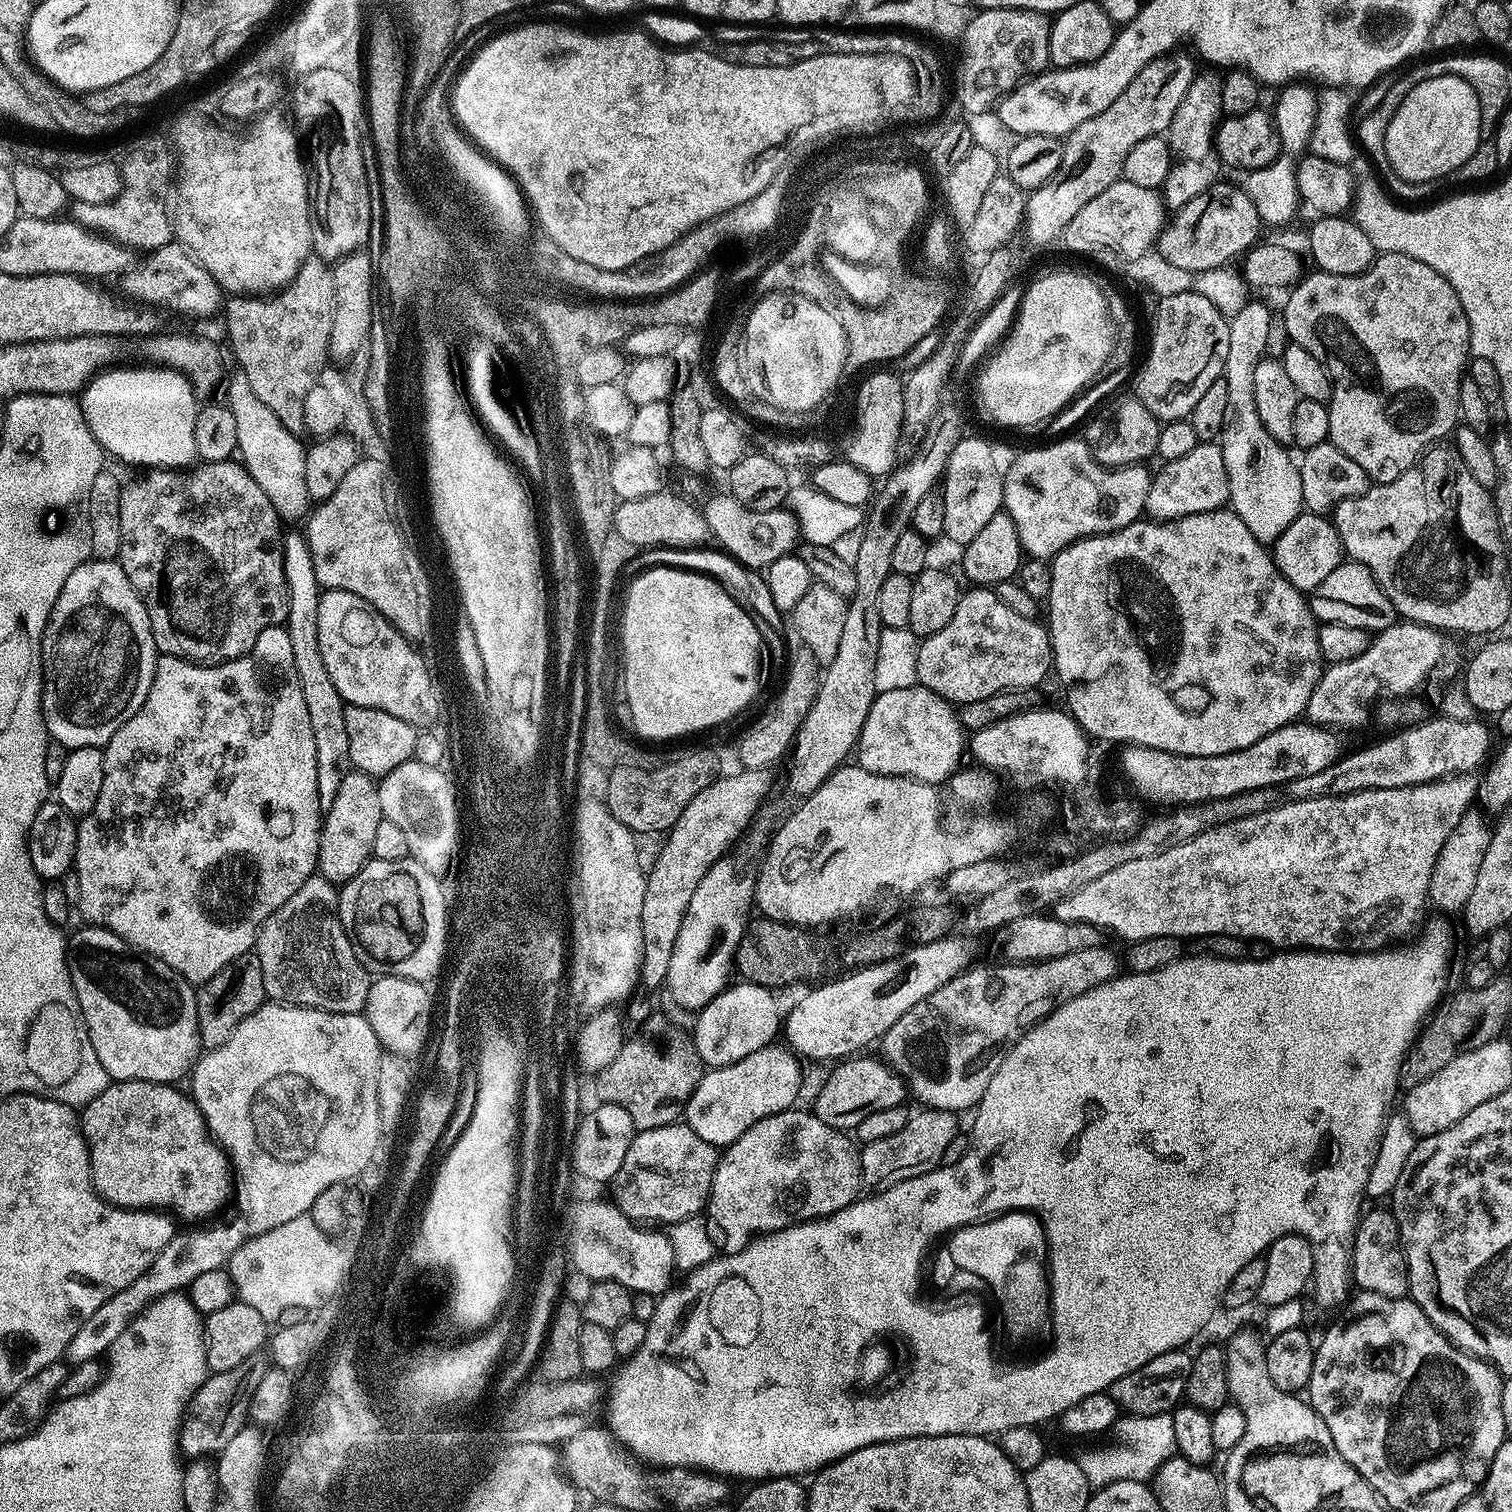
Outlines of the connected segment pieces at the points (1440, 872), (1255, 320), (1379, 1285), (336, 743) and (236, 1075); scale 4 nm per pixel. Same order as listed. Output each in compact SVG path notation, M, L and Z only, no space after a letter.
M1472 806L1458 818L1458 824L1454 826L1454 830L1450 830L1450 838L1446 838L1430 878L1428 900L1431 907L1433 904L1444 912L1456 911L1457 913L1463 909L1470 894L1474 894L1474 882L1478 882L1478 869L1482 866L1482 858L1486 858L1486 846L1490 846L1492 837L1490 820L1488 824L1483 814L1485 815L1479 807Z
M1249 302L1246 306L1242 306L1242 310L1238 310L1238 314L1231 316L1228 321L1230 350L1226 354L1226 366L1222 377L1226 382L1228 396L1226 418L1222 418L1222 430L1218 437L1222 458L1226 462L1231 511L1236 512L1238 518L1242 518L1242 522L1246 522L1250 534L1254 534L1254 538L1258 538L1265 546L1271 545L1277 540L1282 534L1282 530L1286 530L1286 526L1290 526L1290 522L1294 522L1294 518L1298 518L1304 508L1302 478L1297 461L1291 460L1288 457L1289 449L1279 440L1275 440L1266 430L1266 426L1262 426L1262 418L1258 418L1258 406L1254 402L1254 370L1258 366L1258 362L1265 359L1268 351L1267 334L1273 323L1274 317L1272 317L1271 310L1266 305L1256 304L1256 302Z
M1387 1207L1372 1208L1363 1213L1356 1225L1356 1237L1352 1243L1352 1278L1357 1289L1374 1294L1382 1294L1386 1298L1405 1298L1408 1290L1408 1263L1404 1261L1404 1245L1400 1242L1400 1231L1395 1216Z
M287 533L284 539L283 568L286 570L288 584L288 619L286 627L295 638L294 670L298 670L298 678L302 686L302 698L306 698L306 711L310 714L310 731L314 734L314 758L318 766L318 798L321 809L327 810L334 802L334 794L338 794L338 786L342 786L342 778L353 771L350 758L350 738L346 735L346 707L338 694L338 686L330 678L330 670L326 670L326 662L322 662L322 650L317 642L317 606L320 600L320 587L314 574L313 558L309 552L307 539L303 533Z
M265 1002L261 1008L254 1010L254 1014L250 1014L242 1022L238 1022L234 1034L230 1034L230 1038L222 1046L205 1051L197 1059L190 1073L190 1081L192 1080L190 1095L200 1108L201 1114L204 1115L204 1121L208 1124L208 1130L212 1133L216 1143L228 1154L231 1167L234 1169L234 1204L236 1200L239 1214L232 1222L226 1224L218 1224L204 1230L194 1230L192 1232L181 1231L172 1236L170 1242L159 1252L158 1258L151 1264L145 1281L143 1279L135 1280L133 1284L126 1286L126 1290L114 1294L112 1300L108 1300L102 1306L98 1306L98 1310L94 1310L94 1314L90 1314L90 1318L86 1318L86 1322L82 1324L78 1334L74 1334L74 1338L70 1338L66 1353L67 1363L73 1365L90 1362L91 1360L100 1360L107 1353L112 1343L118 1338L118 1334L122 1334L124 1325L141 1308L145 1307L146 1299L144 1300L143 1288L146 1281L146 1288L152 1296L187 1289L194 1278L198 1278L201 1274L206 1274L209 1270L223 1267L234 1251L239 1249L247 1240L286 1224L286 1222L302 1214L309 1213L314 1199L318 1198L318 1194L322 1194L322 1190L326 1190L335 1184L344 1184L354 1178L357 1179L365 1165L365 1161L368 1160L368 1156L373 1153L376 1127L382 1116L382 1112L380 1112L382 1103L378 1098L377 1089L381 1057L382 1049L378 1038L374 1034L368 1019L361 1013L338 1014L337 1012L327 1012L321 1008L301 1008L299 1004L286 1004L283 1002Z

